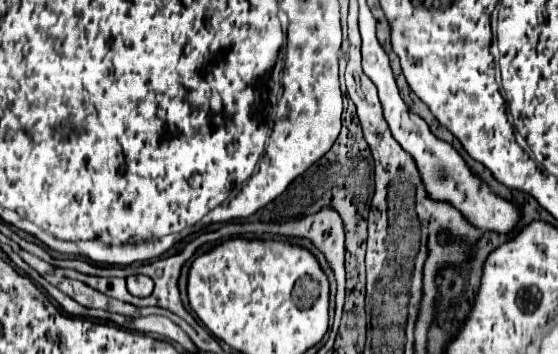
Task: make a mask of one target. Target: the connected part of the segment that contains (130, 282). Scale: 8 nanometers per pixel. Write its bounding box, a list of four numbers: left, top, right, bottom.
[127,275,153,297]

